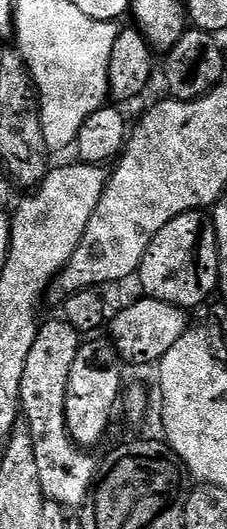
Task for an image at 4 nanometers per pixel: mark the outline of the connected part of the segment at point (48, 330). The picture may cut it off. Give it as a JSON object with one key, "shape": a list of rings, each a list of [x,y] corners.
{"shape":[[[65,318],[58,319],[44,319],[37,330],[37,338],[33,338],[33,347],[25,361],[25,374],[21,374],[19,403],[22,419],[29,422],[44,497],[75,510],[86,504],[93,491],[97,460],[91,457],[88,449],[76,444],[65,422],[65,390],[69,386],[69,370],[73,370],[73,358],[77,358],[81,334]]]}

